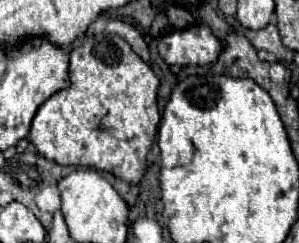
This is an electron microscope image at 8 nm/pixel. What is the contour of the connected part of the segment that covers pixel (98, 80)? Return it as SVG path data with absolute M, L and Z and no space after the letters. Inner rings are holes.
M93 35L75 43L69 75L71 87L57 91L39 107L29 141L49 161L107 171L137 185L145 173L145 159L161 119L157 107L159 77L117 35Z

